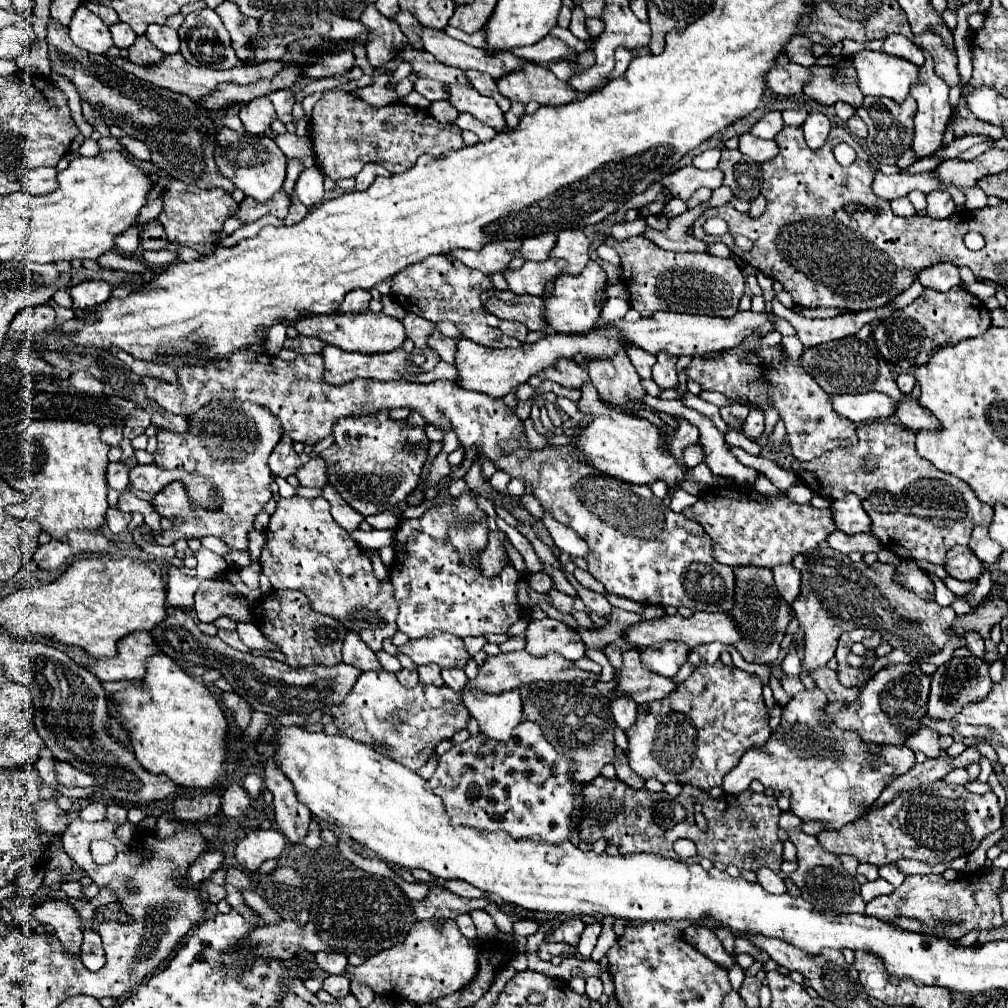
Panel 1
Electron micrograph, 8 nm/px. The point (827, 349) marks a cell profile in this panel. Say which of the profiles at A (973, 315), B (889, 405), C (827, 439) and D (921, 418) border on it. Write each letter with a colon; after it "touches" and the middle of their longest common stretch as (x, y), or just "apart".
A: touches (880, 353)
B: touches (867, 392)
C: touches (813, 378)
D: touches (908, 399)

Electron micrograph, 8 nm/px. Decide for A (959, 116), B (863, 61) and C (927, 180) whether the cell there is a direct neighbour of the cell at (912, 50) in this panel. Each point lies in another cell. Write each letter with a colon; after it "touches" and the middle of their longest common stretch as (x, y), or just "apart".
A: apart
B: touches (901, 58)
C: apart

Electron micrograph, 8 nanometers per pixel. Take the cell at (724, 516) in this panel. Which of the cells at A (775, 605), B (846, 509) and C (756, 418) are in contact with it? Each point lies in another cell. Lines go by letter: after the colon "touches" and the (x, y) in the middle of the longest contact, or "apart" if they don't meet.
A: touches (754, 566)
B: touches (833, 519)
C: apart

